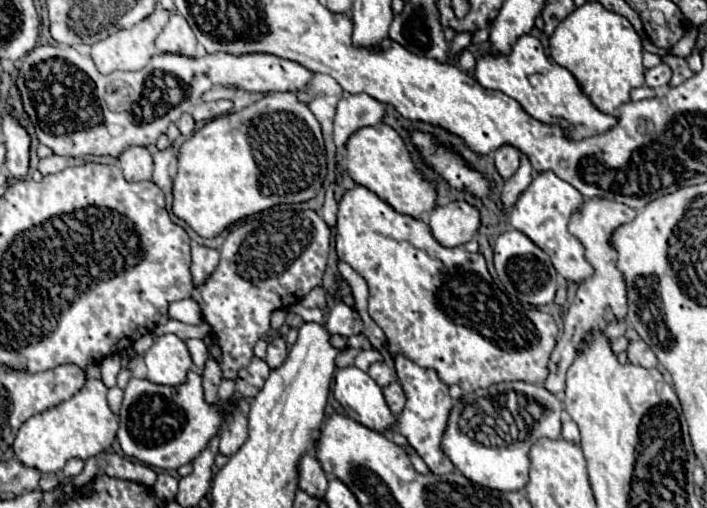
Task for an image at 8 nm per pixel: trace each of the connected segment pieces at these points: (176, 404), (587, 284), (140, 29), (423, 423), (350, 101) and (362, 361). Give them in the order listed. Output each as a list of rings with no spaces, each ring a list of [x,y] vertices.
[[[190,370],[188,380],[182,386],[162,386],[150,380],[130,378],[120,408],[118,442],[124,454],[132,460],[162,470],[180,468],[190,464],[208,446],[208,442],[226,424],[228,416],[232,416],[236,410],[238,402],[234,396],[228,398],[222,408],[206,402],[202,376],[196,370]]]
[[[584,198],[582,206],[572,214],[570,218],[570,232],[582,242],[584,246],[584,256],[590,262],[590,266],[594,268],[594,274],[586,280],[582,280],[578,284],[578,292],[576,298],[572,300],[572,306],[566,310],[564,314],[564,334],[558,340],[552,358],[550,358],[550,374],[544,382],[544,386],[552,392],[552,394],[560,394],[564,392],[564,376],[566,370],[572,362],[572,354],[576,350],[576,344],[580,342],[582,334],[588,332],[590,328],[604,328],[610,320],[620,320],[626,316],[628,304],[626,304],[626,284],[622,282],[622,274],[618,274],[618,268],[614,266],[614,248],[610,246],[610,234],[614,232],[614,228],[618,228],[620,224],[632,222],[634,220],[634,210],[626,204],[620,204],[616,200],[608,200],[608,198]]]
[[[158,4],[148,18],[134,24],[130,30],[118,30],[110,34],[108,38],[92,44],[92,60],[96,68],[102,74],[110,74],[116,70],[142,70],[150,62],[150,58],[156,54],[154,42],[156,42],[156,36],[162,32],[164,24],[168,22],[168,18],[170,18],[170,12]]]
[[[394,354],[392,358],[394,358],[398,382],[402,384],[404,394],[406,394],[406,406],[396,416],[396,424],[390,426],[390,432],[400,432],[410,442],[410,446],[422,456],[422,460],[426,462],[426,466],[430,468],[432,474],[454,472],[454,464],[450,462],[450,458],[440,448],[442,436],[446,432],[448,416],[452,410],[452,398],[448,394],[448,386],[438,378],[438,374],[434,370],[422,368],[402,354]]]
[[[352,94],[342,98],[334,116],[334,144],[346,146],[346,138],[362,126],[380,124],[386,112],[386,104],[374,100],[368,94]]]
[[[374,348],[362,350],[359,352],[358,356],[356,356],[354,366],[366,372],[370,365],[376,361],[383,361],[383,356],[378,350]]]

